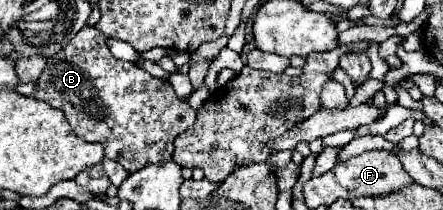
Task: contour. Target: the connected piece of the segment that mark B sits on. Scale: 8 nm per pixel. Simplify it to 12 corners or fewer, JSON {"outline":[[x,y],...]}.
{"outline":[[84,25],[18,93],[130,173],[196,111]]}

